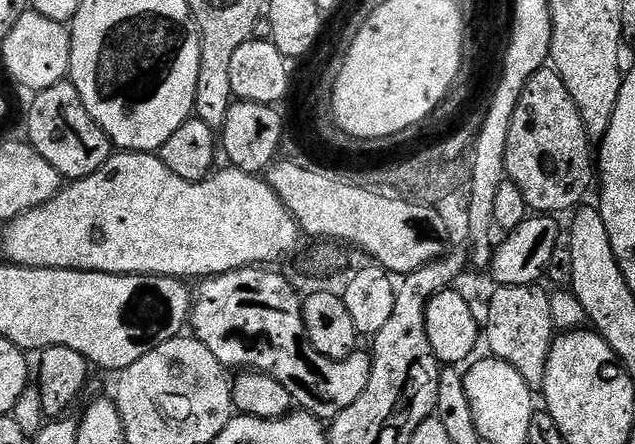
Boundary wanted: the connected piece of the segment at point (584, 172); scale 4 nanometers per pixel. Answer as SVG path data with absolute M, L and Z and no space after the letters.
M543 68L531 76L531 80L521 89L519 104L515 108L515 116L511 120L511 128L507 132L507 152L505 153L505 172L508 181L514 182L523 192L523 200L530 211L537 214L560 214L572 211L582 205L589 185L595 182L595 154L589 151L591 140L583 128L583 120L579 116L579 108L575 108L575 100L571 100L571 92L567 92L567 84L552 68Z

